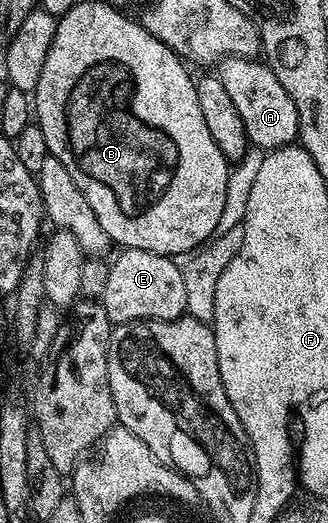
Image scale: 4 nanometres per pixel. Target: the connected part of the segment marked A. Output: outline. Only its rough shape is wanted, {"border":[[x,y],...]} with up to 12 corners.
{"border":[[227,57],[215,75],[250,146],[298,140],[299,115],[264,60]]}

